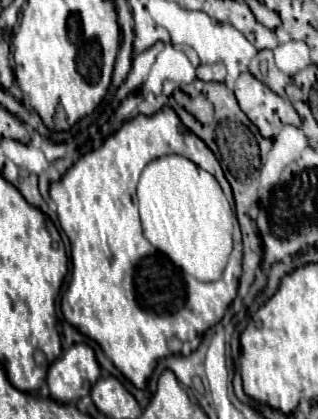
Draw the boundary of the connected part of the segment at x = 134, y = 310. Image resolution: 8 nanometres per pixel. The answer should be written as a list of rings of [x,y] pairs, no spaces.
[[[163,108],[151,116],[135,116],[133,120],[125,122],[113,136],[109,136],[99,150],[93,150],[85,156],[81,156],[73,168],[69,168],[59,184],[51,184],[49,194],[51,200],[57,204],[59,224],[63,232],[67,234],[71,242],[71,262],[73,262],[73,274],[69,288],[65,296],[61,298],[61,310],[65,320],[75,326],[81,334],[95,340],[105,356],[115,364],[117,370],[139,390],[145,390],[147,380],[151,372],[155,370],[159,358],[169,354],[189,356],[197,350],[203,334],[215,326],[229,304],[237,296],[237,284],[241,276],[241,232],[239,224],[235,224],[233,232],[233,252],[229,258],[229,264],[223,272],[223,276],[217,282],[199,282],[193,276],[185,276],[183,270],[179,270],[169,258],[157,256],[157,250],[147,242],[141,230],[139,210],[135,202],[135,186],[139,182],[141,170],[155,158],[167,156],[167,154],[179,154],[201,166],[203,170],[211,172],[217,182],[221,184],[225,196],[229,202],[233,202],[231,186],[225,180],[225,174],[221,170],[221,164],[213,156],[213,152],[207,148],[207,144],[191,134],[179,122],[179,116],[171,108]]]

